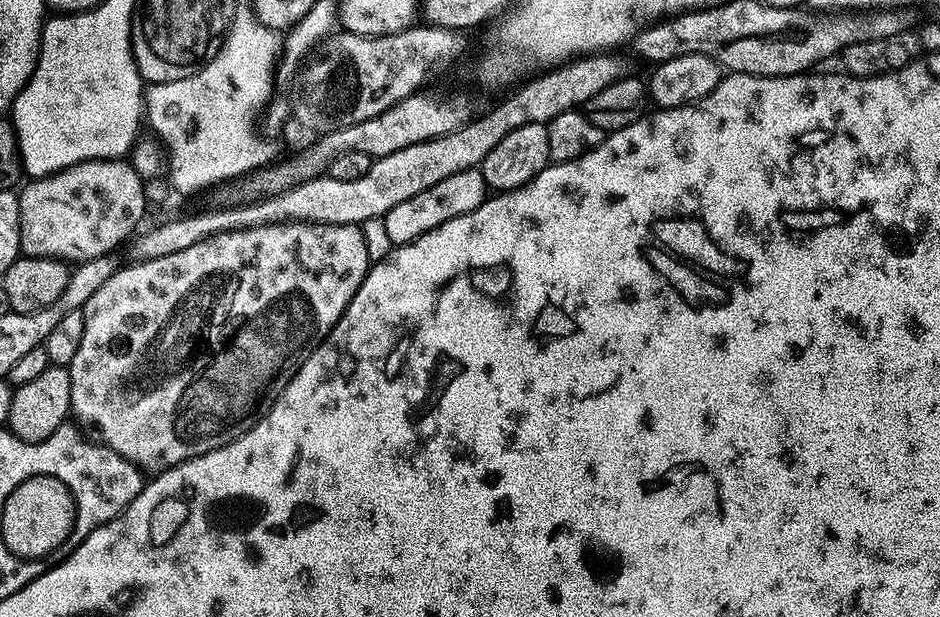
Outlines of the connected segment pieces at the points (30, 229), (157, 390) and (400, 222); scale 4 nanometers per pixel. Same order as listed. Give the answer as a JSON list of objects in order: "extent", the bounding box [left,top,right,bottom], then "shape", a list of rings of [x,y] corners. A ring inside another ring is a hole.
[{"extent":[18,159,145,262],"shape":[[[123,159],[83,160],[80,164],[64,168],[60,172],[53,172],[51,176],[29,179],[27,183],[18,192],[20,197],[20,250],[25,256],[65,262],[96,260],[99,256],[115,253],[115,248],[120,243],[123,245],[137,231],[135,228],[139,226],[140,219],[144,216],[145,181],[141,180],[140,175],[132,169],[131,163]]]},{"extent":[66,222,357,474],"shape":[[[283,222],[278,224],[262,224],[253,228],[236,229],[233,232],[218,232],[213,236],[206,238],[200,242],[194,242],[192,246],[186,246],[184,250],[178,250],[174,254],[166,254],[162,258],[154,258],[153,260],[141,260],[139,262],[129,263],[129,268],[117,267],[113,271],[112,276],[106,282],[102,282],[102,286],[98,286],[98,290],[94,290],[94,294],[86,301],[82,309],[84,313],[84,329],[82,330],[82,343],[78,345],[78,354],[74,354],[74,358],[66,365],[70,374],[70,402],[72,403],[71,415],[76,416],[75,423],[89,424],[96,431],[95,439],[101,445],[110,450],[114,450],[122,458],[126,458],[132,464],[136,465],[137,469],[148,471],[148,474],[159,474],[165,472],[167,468],[172,468],[175,464],[181,464],[187,460],[193,460],[199,456],[205,456],[210,450],[218,450],[226,447],[230,442],[234,442],[243,432],[249,432],[251,428],[258,423],[263,416],[268,413],[269,407],[277,395],[279,389],[283,388],[290,379],[290,374],[295,374],[302,366],[302,362],[306,362],[306,358],[312,352],[314,345],[321,344],[324,339],[330,334],[330,330],[338,322],[338,318],[342,318],[342,314],[346,310],[346,306],[352,300],[357,290],[354,284],[350,282],[350,288],[328,288],[328,282],[320,282],[320,276],[304,276],[304,268],[294,266],[288,268],[288,238],[292,236],[300,236],[300,222]]]},{"extent":[383,167,489,246],"shape":[[[479,167],[450,174],[450,178],[442,178],[442,182],[430,186],[429,190],[424,190],[392,207],[383,217],[386,234],[394,246],[408,244],[429,230],[437,228],[442,222],[450,222],[450,218],[458,218],[462,214],[470,214],[470,210],[478,210],[478,206],[482,206],[482,202],[487,200],[489,195],[488,183],[485,182]]]}]

